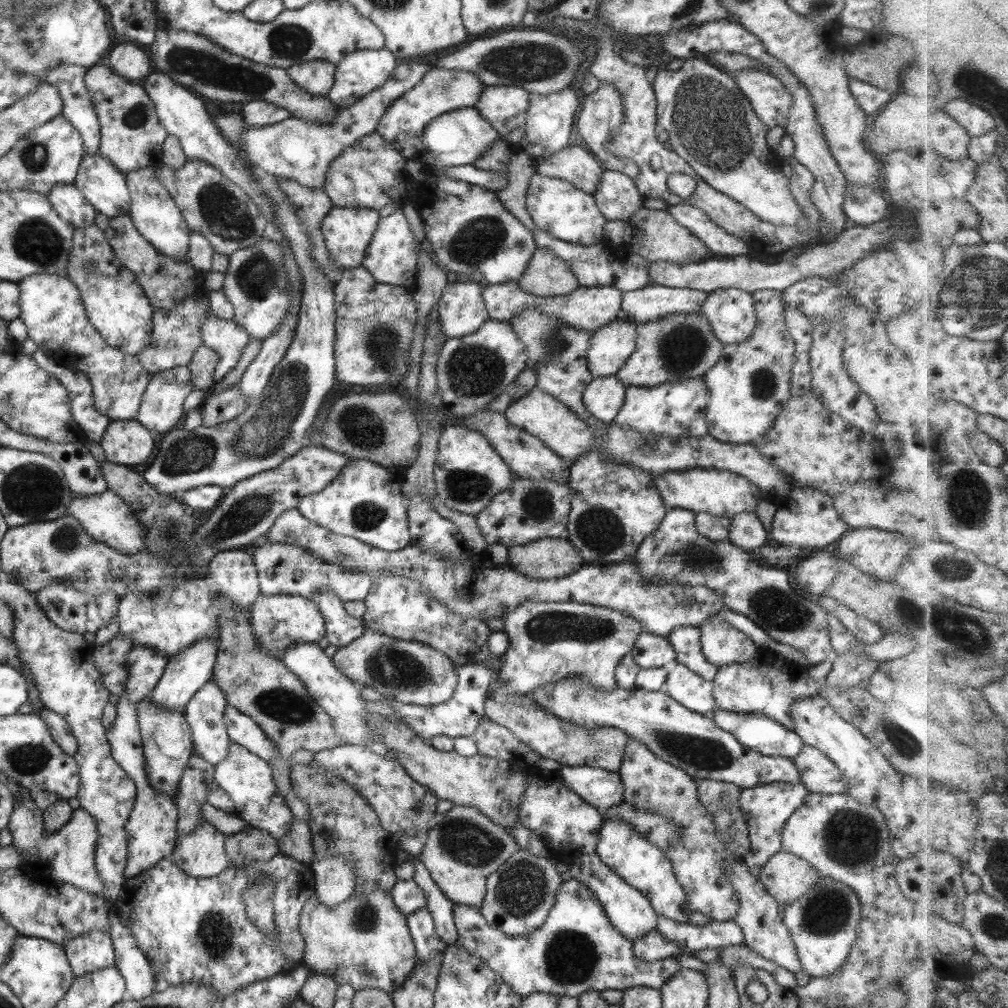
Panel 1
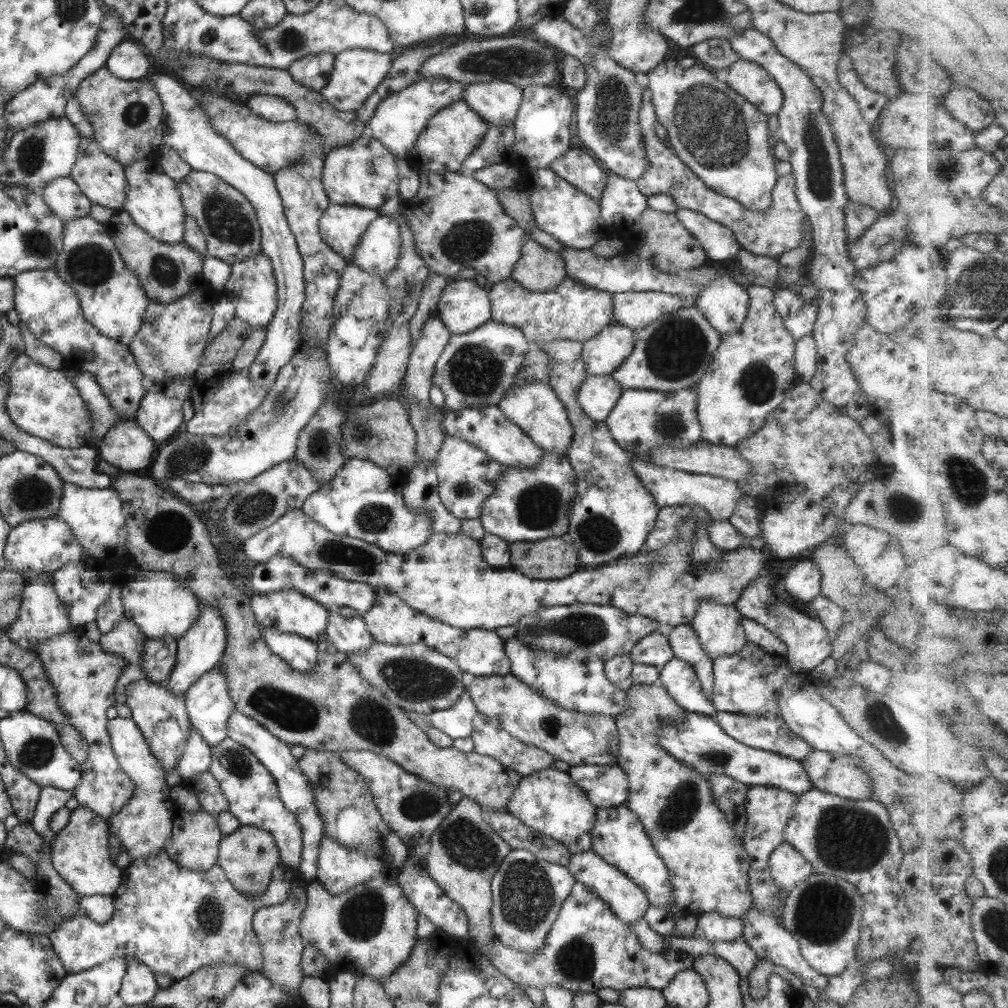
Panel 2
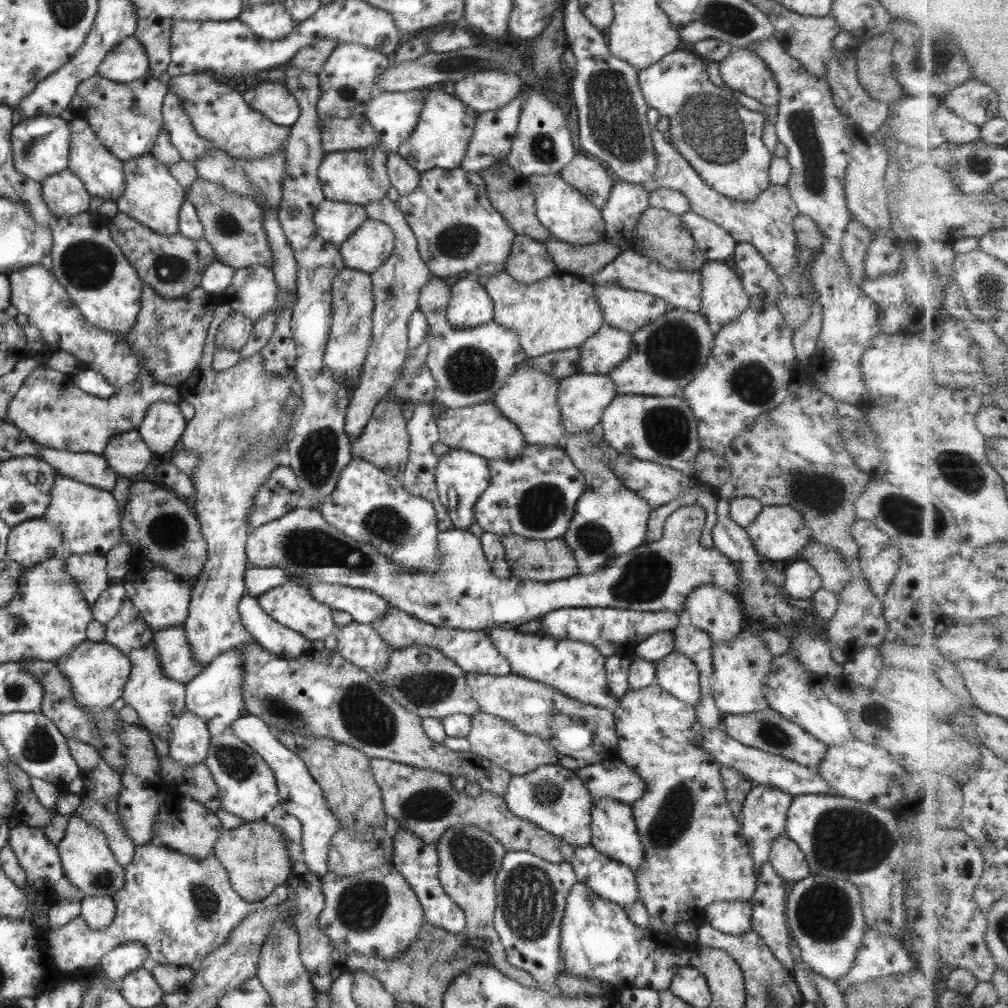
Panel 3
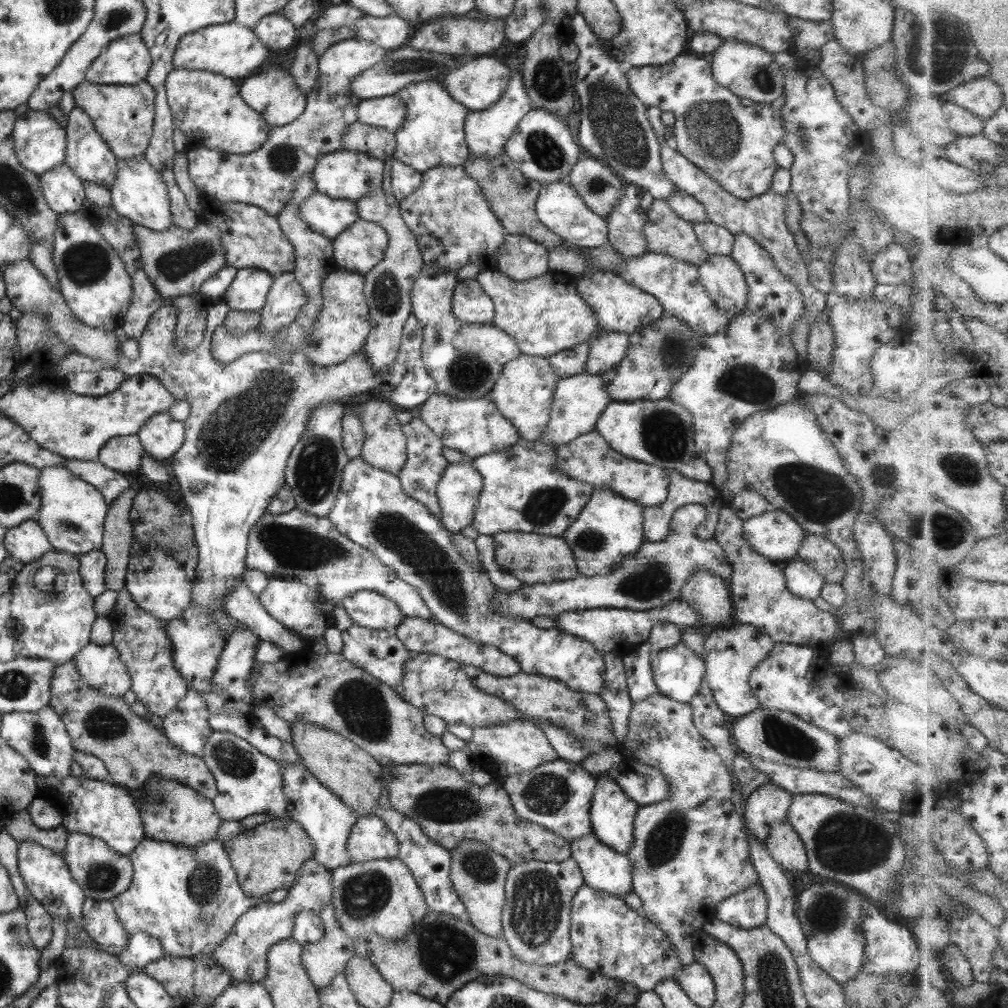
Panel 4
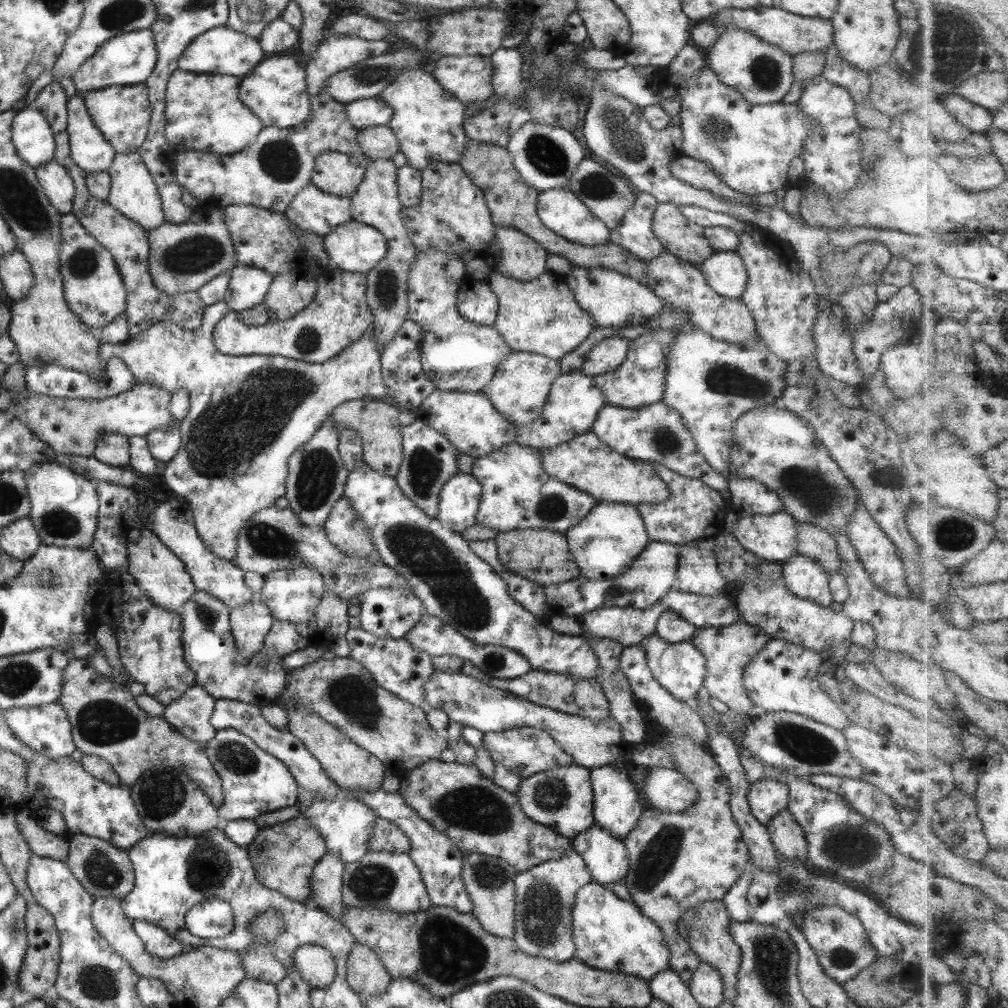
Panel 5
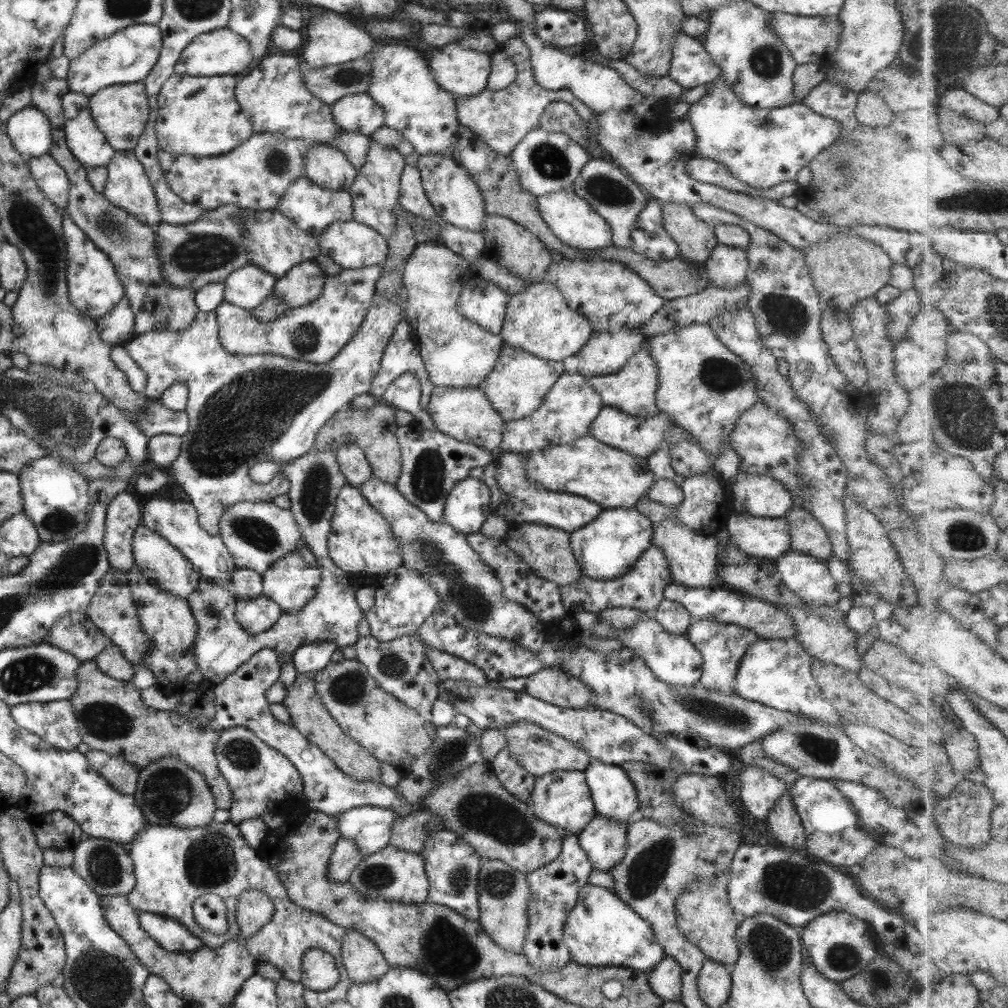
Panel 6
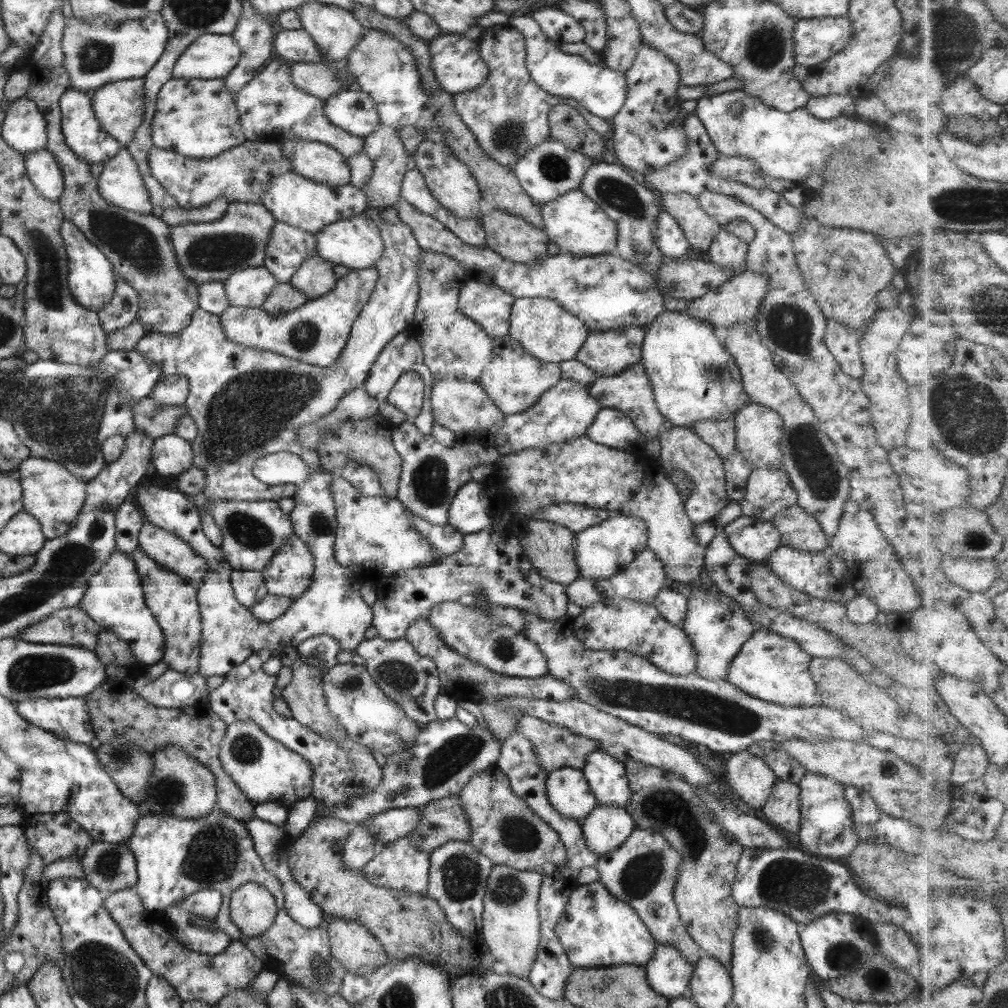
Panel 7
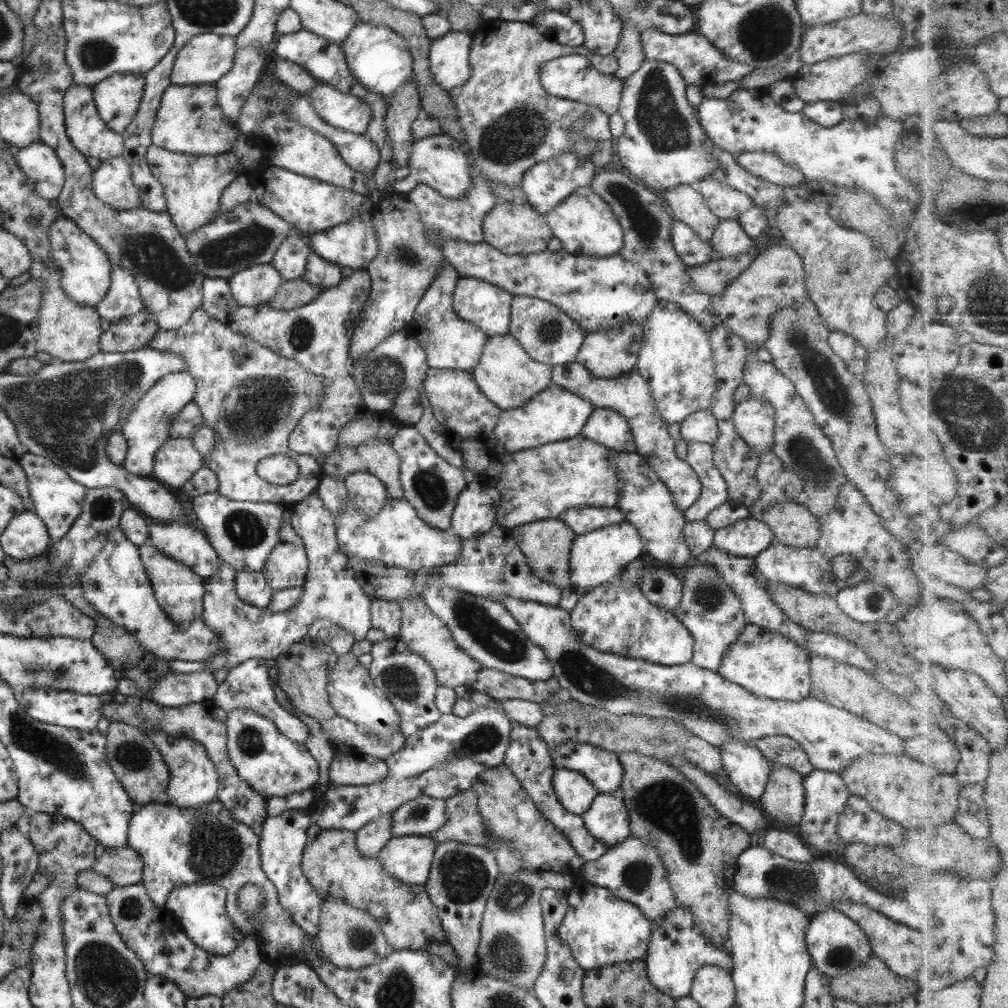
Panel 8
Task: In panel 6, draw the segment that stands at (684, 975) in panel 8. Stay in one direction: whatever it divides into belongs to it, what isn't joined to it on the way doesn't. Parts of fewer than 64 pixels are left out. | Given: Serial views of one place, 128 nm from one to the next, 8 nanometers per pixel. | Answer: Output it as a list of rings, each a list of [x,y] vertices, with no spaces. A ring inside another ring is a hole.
[[[664,956],[646,972],[651,990],[663,1001],[681,1002],[681,969],[671,957]]]

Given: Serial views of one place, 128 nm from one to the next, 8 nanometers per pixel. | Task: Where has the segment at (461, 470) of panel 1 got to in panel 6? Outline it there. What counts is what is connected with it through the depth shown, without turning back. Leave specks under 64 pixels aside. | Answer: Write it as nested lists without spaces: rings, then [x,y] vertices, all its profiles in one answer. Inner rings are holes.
[[[469,476],[457,481],[445,498],[442,522],[464,535],[479,531],[489,514],[492,492],[492,487]]]

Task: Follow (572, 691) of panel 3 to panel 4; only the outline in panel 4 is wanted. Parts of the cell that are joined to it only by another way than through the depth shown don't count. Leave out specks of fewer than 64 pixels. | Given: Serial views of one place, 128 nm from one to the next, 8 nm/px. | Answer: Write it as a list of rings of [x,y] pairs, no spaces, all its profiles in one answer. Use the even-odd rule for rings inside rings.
[[[360,456],[348,459],[347,464],[343,466],[339,492],[333,506],[327,512],[327,518],[337,532],[347,537],[353,544],[369,550],[381,564],[393,569],[397,578],[415,588],[425,606],[429,608],[433,622],[442,624],[461,636],[477,640],[482,645],[493,645],[507,656],[513,657],[519,663],[519,670],[525,674],[547,676],[581,693],[599,694],[605,691],[602,654],[598,653],[592,644],[561,632],[557,628],[543,630],[533,626],[527,619],[513,615],[505,616],[491,609],[494,584],[482,568],[475,568],[461,559],[461,555],[451,544],[451,533],[445,530],[440,520],[425,508],[425,504],[419,504],[417,500],[413,500],[403,492],[397,476],[373,468]]]

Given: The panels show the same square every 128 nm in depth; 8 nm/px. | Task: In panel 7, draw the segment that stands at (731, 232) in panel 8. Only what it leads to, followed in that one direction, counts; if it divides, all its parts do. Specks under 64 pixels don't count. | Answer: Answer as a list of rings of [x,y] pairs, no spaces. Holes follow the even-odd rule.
[[[720,228],[705,257],[723,271],[733,271],[744,265],[747,248],[745,241],[735,237],[727,229]]]

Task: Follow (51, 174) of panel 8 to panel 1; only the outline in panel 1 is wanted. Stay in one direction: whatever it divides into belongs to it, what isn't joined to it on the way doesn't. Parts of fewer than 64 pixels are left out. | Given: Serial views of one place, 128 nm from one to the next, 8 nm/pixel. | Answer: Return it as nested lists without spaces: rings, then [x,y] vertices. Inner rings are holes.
[[[59,183],[47,193],[47,200],[58,216],[73,227],[85,227],[94,223],[96,210],[72,184]]]

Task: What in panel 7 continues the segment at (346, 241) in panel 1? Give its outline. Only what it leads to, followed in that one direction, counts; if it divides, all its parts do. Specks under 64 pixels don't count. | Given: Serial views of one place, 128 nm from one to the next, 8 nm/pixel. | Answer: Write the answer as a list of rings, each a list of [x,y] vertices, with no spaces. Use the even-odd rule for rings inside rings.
[[[289,171],[273,177],[261,191],[261,204],[273,215],[275,220],[293,225],[314,235],[319,229],[337,222],[347,220],[350,216],[363,213],[365,195],[363,191],[349,185],[332,186],[317,181],[307,180],[303,176]]]

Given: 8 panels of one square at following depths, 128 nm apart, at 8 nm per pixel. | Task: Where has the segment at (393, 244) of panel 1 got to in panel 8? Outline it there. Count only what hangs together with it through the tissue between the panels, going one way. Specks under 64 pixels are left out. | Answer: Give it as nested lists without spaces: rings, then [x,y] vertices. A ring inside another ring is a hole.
[[[372,208],[362,210],[360,214],[352,216],[343,224],[336,224],[331,228],[314,232],[309,236],[309,248],[312,248],[312,253],[317,254],[319,258],[338,267],[347,267],[354,271],[365,268],[378,251],[377,238],[375,238],[373,224],[371,224],[371,215],[373,215]]]

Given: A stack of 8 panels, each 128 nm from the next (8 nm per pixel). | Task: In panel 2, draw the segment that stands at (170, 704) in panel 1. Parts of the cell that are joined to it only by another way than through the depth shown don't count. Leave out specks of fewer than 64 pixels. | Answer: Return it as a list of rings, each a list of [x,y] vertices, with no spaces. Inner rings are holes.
[[[199,604],[199,616],[176,640],[175,664],[165,682],[167,688],[171,689],[171,693],[184,695],[189,685],[195,683],[203,673],[209,672],[220,662],[223,648],[225,648],[225,625],[217,609]]]

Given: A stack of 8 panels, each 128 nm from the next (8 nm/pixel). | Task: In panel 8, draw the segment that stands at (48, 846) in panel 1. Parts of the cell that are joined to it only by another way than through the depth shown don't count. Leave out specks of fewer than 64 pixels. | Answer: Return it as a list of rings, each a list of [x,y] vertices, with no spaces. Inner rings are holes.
[[[122,847],[99,849],[89,869],[107,877],[113,887],[124,887],[140,882],[141,868],[141,857],[132,849]]]

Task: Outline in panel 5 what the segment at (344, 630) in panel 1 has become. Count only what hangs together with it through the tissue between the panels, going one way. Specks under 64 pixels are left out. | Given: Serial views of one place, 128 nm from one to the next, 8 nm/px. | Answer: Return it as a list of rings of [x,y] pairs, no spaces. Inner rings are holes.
[[[351,627],[347,628],[347,632],[343,635],[350,649],[348,657],[365,667],[377,682],[377,686],[381,686],[387,692],[401,700],[406,700],[413,706],[425,709],[425,704],[421,702],[421,684],[433,672],[427,653],[413,648],[403,637],[395,640],[385,636],[373,636],[361,628]]]

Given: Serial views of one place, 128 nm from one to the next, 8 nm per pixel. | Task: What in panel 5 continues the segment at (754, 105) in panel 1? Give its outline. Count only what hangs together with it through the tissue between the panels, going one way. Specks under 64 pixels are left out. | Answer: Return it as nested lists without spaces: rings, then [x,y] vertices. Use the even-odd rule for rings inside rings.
[[[721,28],[715,43],[704,55],[709,68],[719,80],[735,89],[742,100],[749,104],[780,102],[793,82],[792,57],[745,29]]]

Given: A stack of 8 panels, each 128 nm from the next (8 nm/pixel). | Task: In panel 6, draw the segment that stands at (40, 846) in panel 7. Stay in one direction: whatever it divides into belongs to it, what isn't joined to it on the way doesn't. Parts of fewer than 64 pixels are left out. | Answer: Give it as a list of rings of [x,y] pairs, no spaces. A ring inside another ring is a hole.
[[[54,811],[30,816],[28,822],[41,850],[71,850],[85,838],[81,829],[65,815],[65,812]]]

